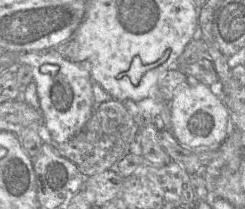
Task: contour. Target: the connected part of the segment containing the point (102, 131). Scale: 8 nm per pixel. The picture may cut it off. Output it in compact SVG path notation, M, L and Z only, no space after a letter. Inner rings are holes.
M111 98L95 106L90 119L78 133L64 143L52 141L51 146L60 156L74 163L85 177L90 177L111 169L127 155L136 140L137 131L138 126L124 103Z

